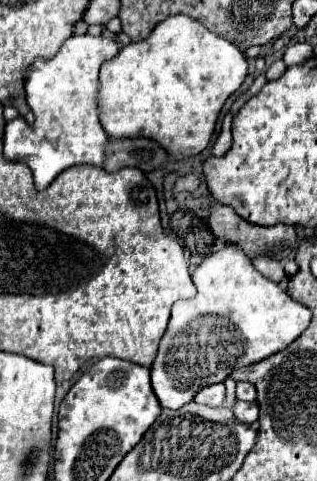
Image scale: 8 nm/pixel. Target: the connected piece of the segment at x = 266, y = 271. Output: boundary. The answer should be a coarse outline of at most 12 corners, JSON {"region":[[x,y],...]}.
{"region":[[267,256],[253,258],[253,266],[273,282],[285,278],[283,266]]}

